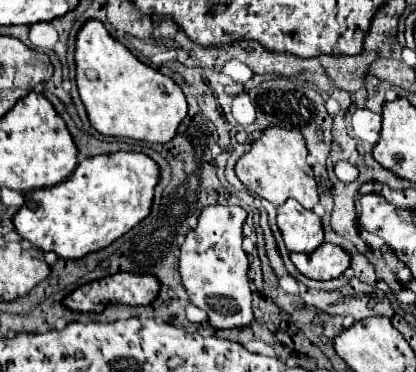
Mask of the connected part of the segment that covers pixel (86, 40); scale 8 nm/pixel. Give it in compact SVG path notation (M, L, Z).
M87 20L77 32L75 40L75 82L79 98L87 110L91 126L103 136L135 138L145 142L169 142L179 128L179 122L187 116L187 100L181 88L161 72L139 62L121 42L109 36L107 28L99 20Z

